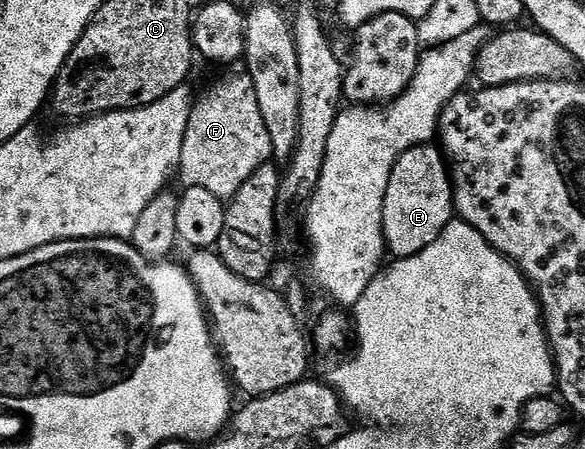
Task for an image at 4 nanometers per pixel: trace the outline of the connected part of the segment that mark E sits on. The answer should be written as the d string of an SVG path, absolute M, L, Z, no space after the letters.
M439 146L411 147L394 165L384 202L384 241L396 259L405 259L430 245L454 218L454 180Z

